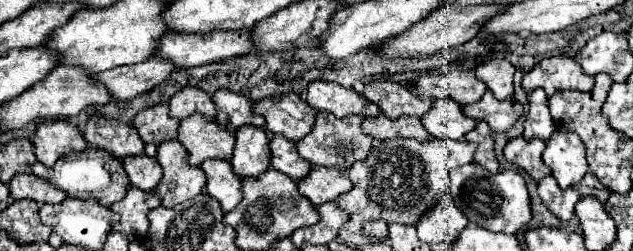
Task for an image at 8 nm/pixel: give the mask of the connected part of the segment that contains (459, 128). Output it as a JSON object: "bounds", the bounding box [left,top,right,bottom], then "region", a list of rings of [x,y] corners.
{"bounds":[421,99,475,139],"region":[[[439,99],[433,103],[433,109],[421,119],[425,129],[443,139],[461,139],[465,133],[475,129],[475,119],[469,119],[463,115],[461,105],[455,103],[453,99]]]}

